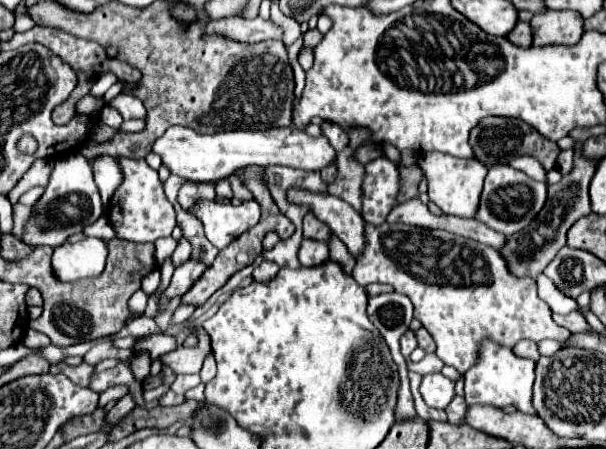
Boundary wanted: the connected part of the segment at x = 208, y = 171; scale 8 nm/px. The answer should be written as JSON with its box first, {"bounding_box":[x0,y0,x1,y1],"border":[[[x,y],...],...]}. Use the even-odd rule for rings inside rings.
{"bounding_box":[151,126,335,180],"border":[[[171,126],[163,136],[159,136],[151,152],[161,156],[163,166],[185,180],[221,180],[233,174],[233,170],[243,166],[291,166],[301,170],[321,170],[327,164],[335,162],[335,150],[325,136],[313,138],[305,132],[297,132],[297,128],[271,128],[271,130],[249,130],[249,132],[219,132],[217,136],[197,134],[191,128]]]}

